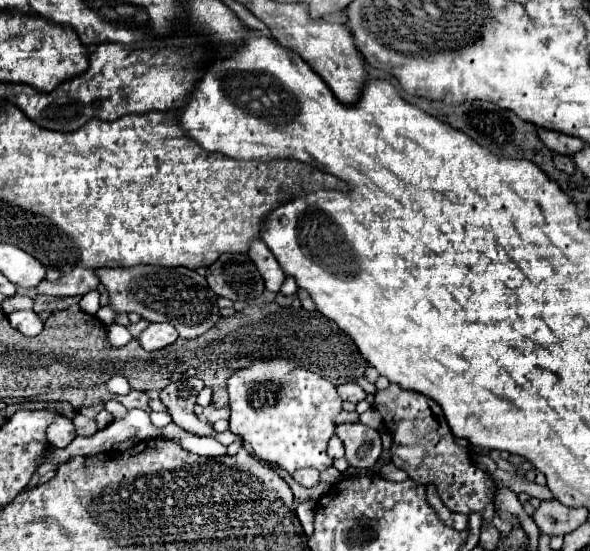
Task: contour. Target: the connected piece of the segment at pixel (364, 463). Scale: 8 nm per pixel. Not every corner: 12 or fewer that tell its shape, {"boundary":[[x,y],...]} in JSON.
{"boundary":[[339,424],[345,460],[369,468],[381,456],[379,432]]}

